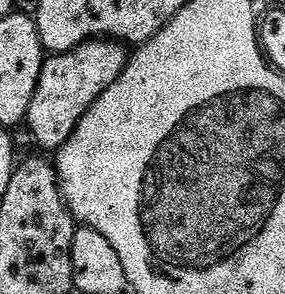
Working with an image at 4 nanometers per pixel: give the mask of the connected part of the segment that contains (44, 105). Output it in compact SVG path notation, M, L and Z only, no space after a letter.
M90 39L79 44L74 51L65 51L61 55L50 54L39 73L39 85L35 97L31 97L31 109L27 128L33 139L50 153L56 152L75 133L79 121L99 101L101 94L123 73L127 62L127 51L120 42L107 39Z

